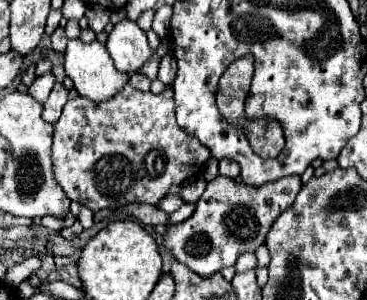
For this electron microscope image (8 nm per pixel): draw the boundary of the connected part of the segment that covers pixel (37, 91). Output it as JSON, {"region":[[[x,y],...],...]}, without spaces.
{"region":[[[48,71],[48,73],[44,73],[44,75],[40,75],[40,77],[36,77],[36,81],[28,87],[28,93],[36,99],[36,101],[40,101],[40,103],[44,103],[46,99],[48,99],[48,95],[50,95],[50,91],[52,91],[52,85],[54,85],[54,75],[52,75],[52,71]]]}

